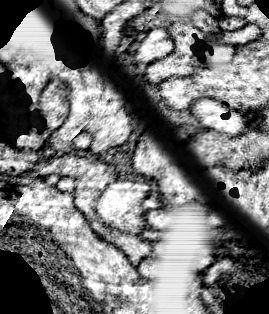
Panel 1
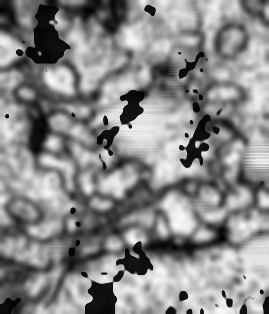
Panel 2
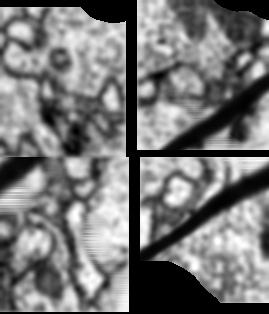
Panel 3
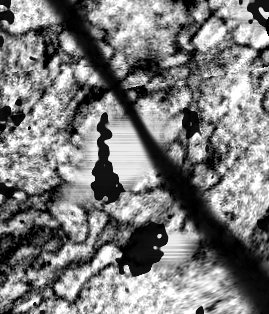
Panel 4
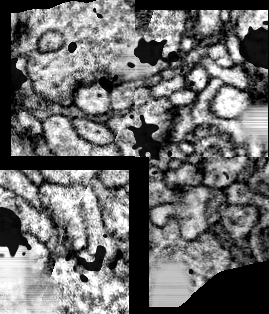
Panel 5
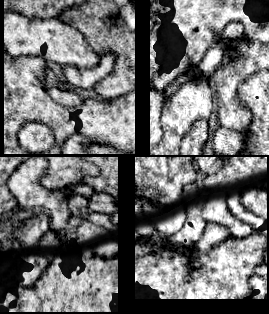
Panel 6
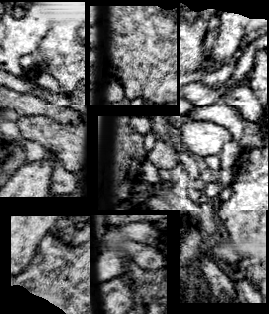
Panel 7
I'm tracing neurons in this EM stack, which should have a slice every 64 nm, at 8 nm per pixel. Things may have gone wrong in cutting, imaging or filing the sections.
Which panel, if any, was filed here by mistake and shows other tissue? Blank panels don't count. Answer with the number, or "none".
none

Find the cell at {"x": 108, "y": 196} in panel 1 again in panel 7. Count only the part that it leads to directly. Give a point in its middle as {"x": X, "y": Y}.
{"x": 202, "y": 137}

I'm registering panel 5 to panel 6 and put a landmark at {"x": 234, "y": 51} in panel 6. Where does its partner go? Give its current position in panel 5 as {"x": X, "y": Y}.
{"x": 15, "y": 99}

